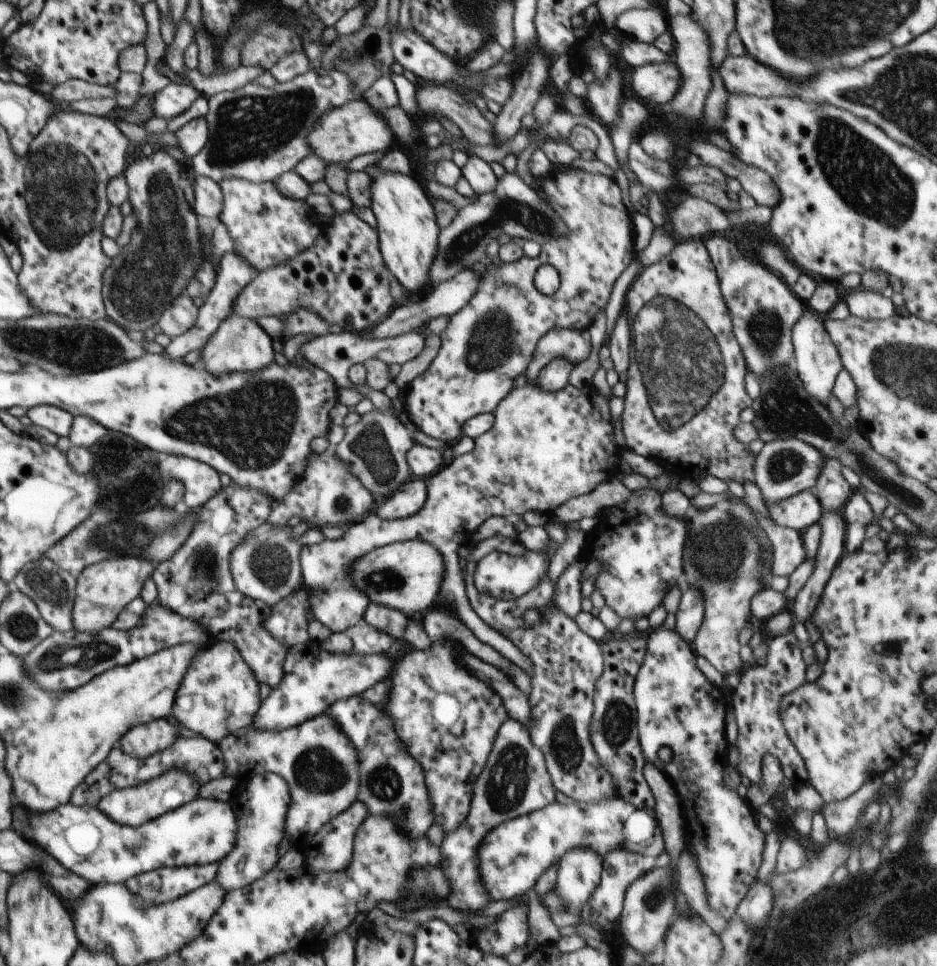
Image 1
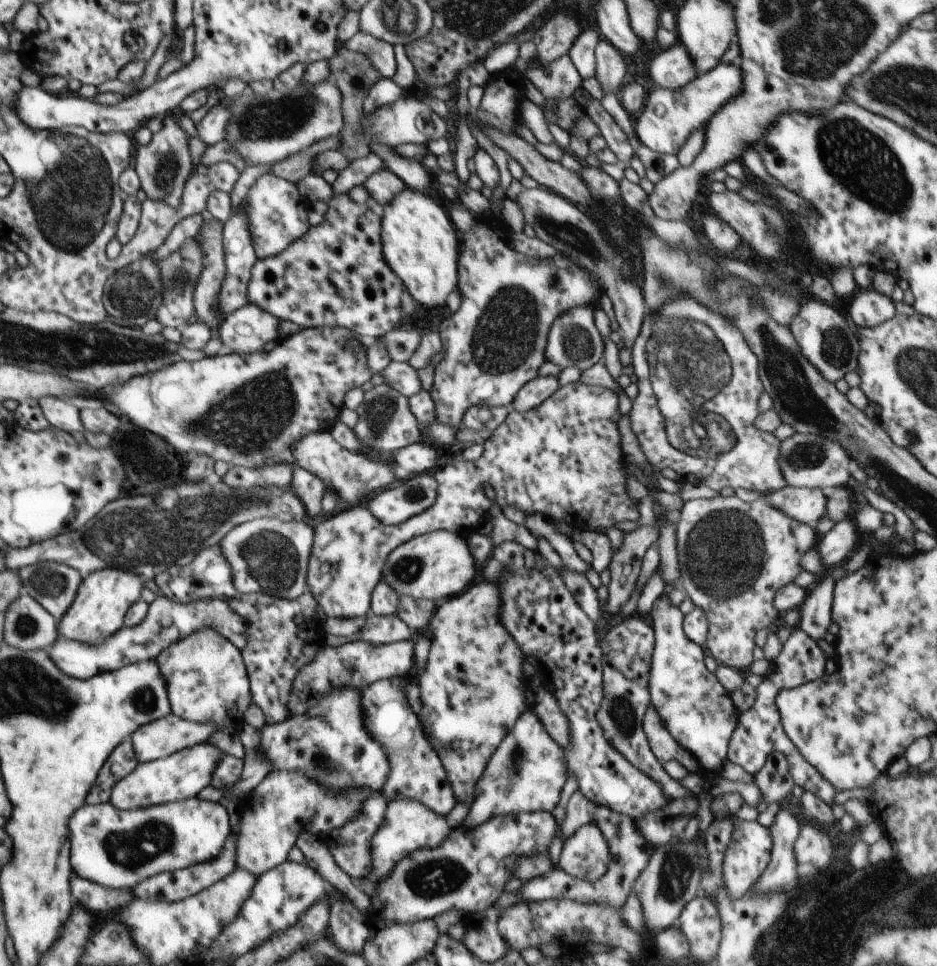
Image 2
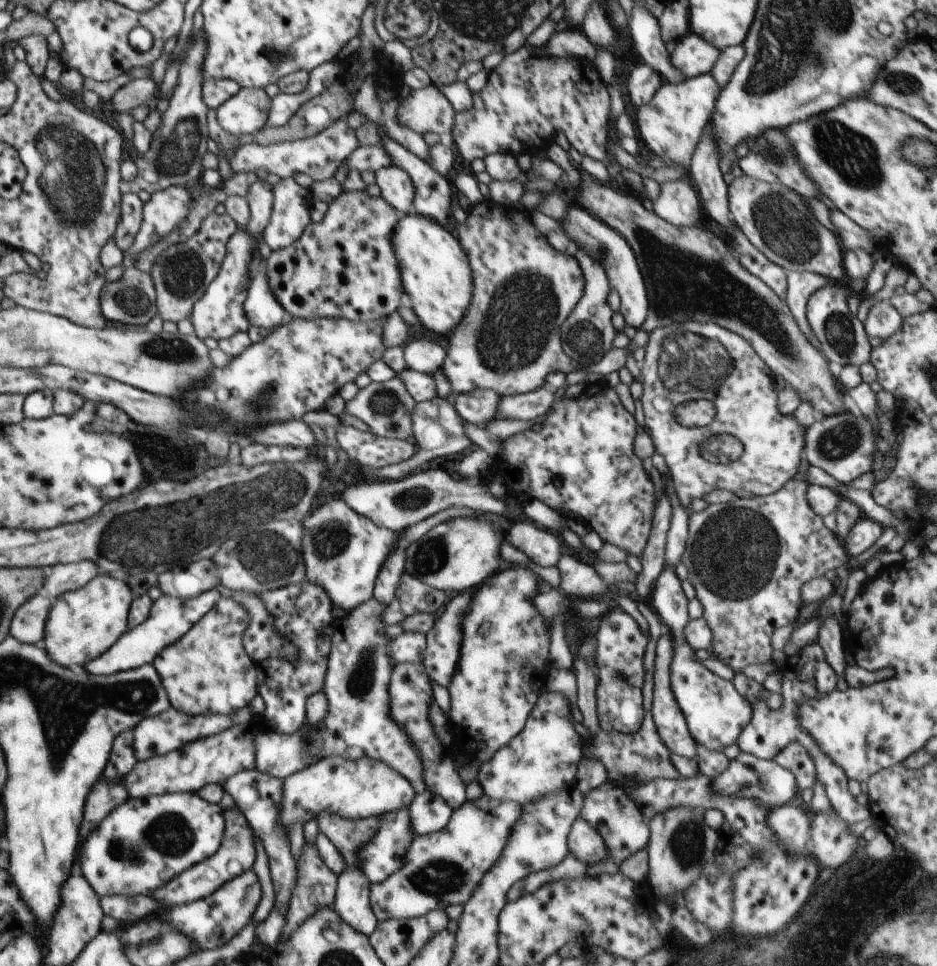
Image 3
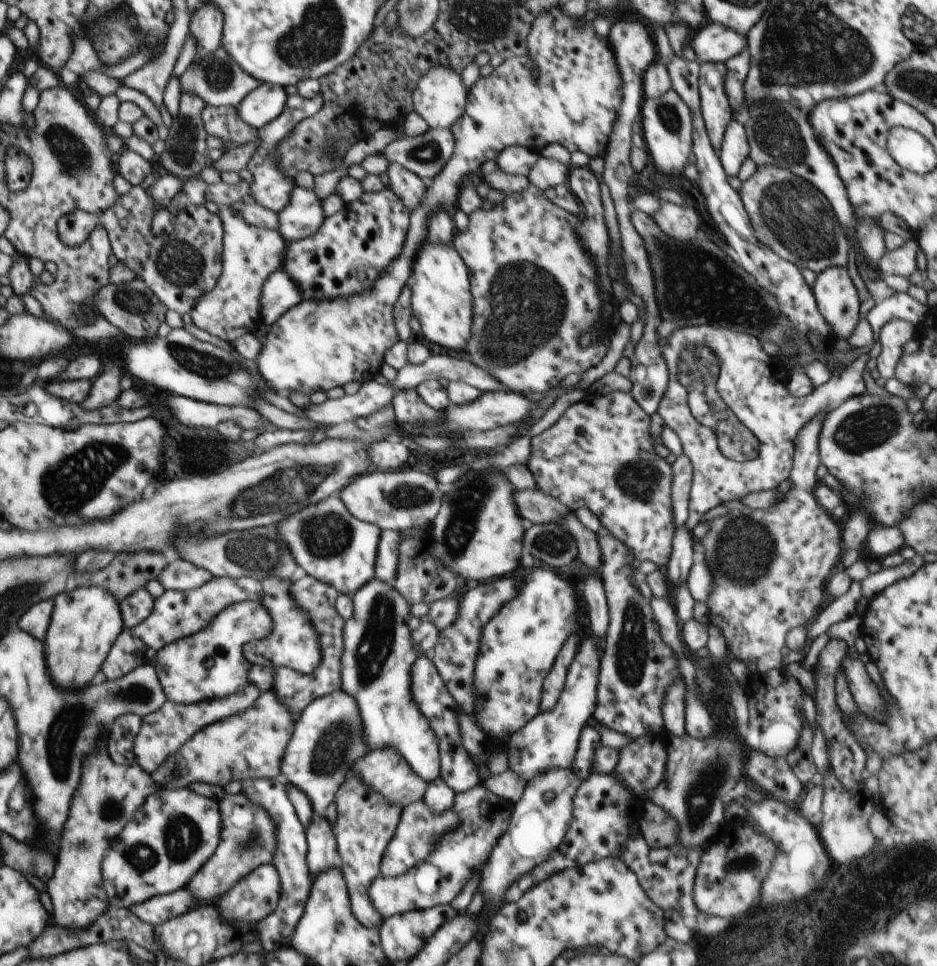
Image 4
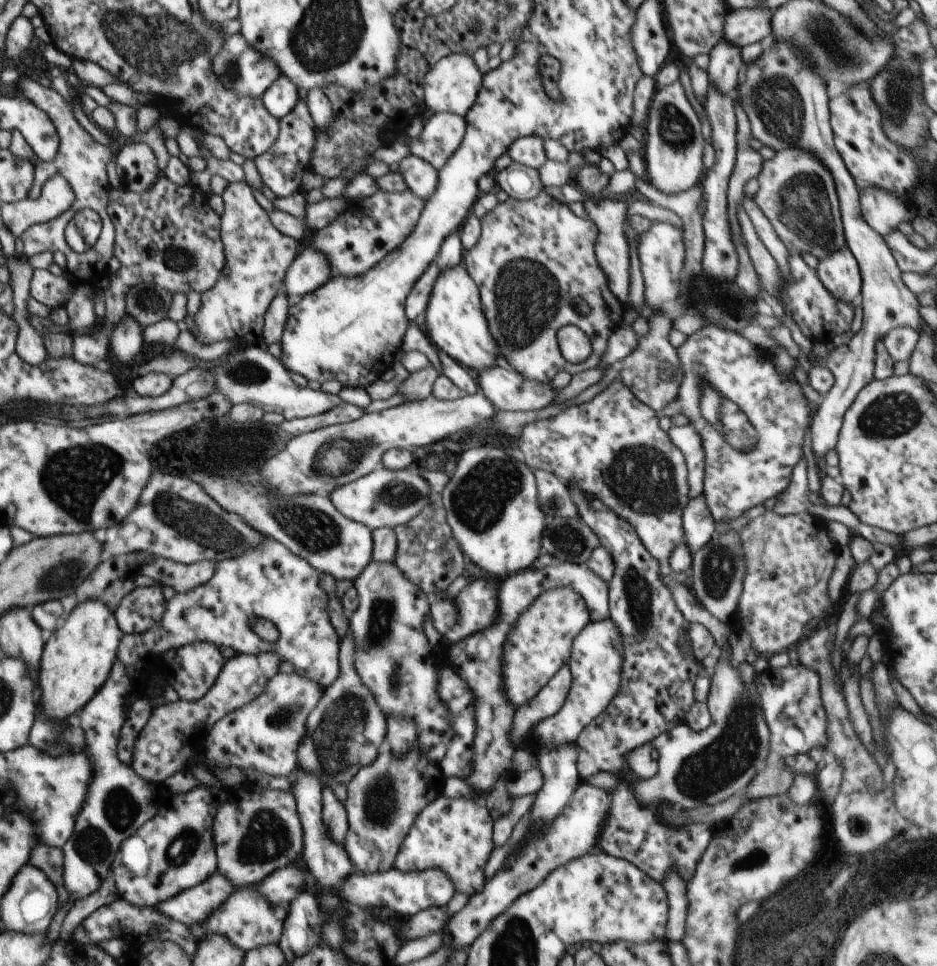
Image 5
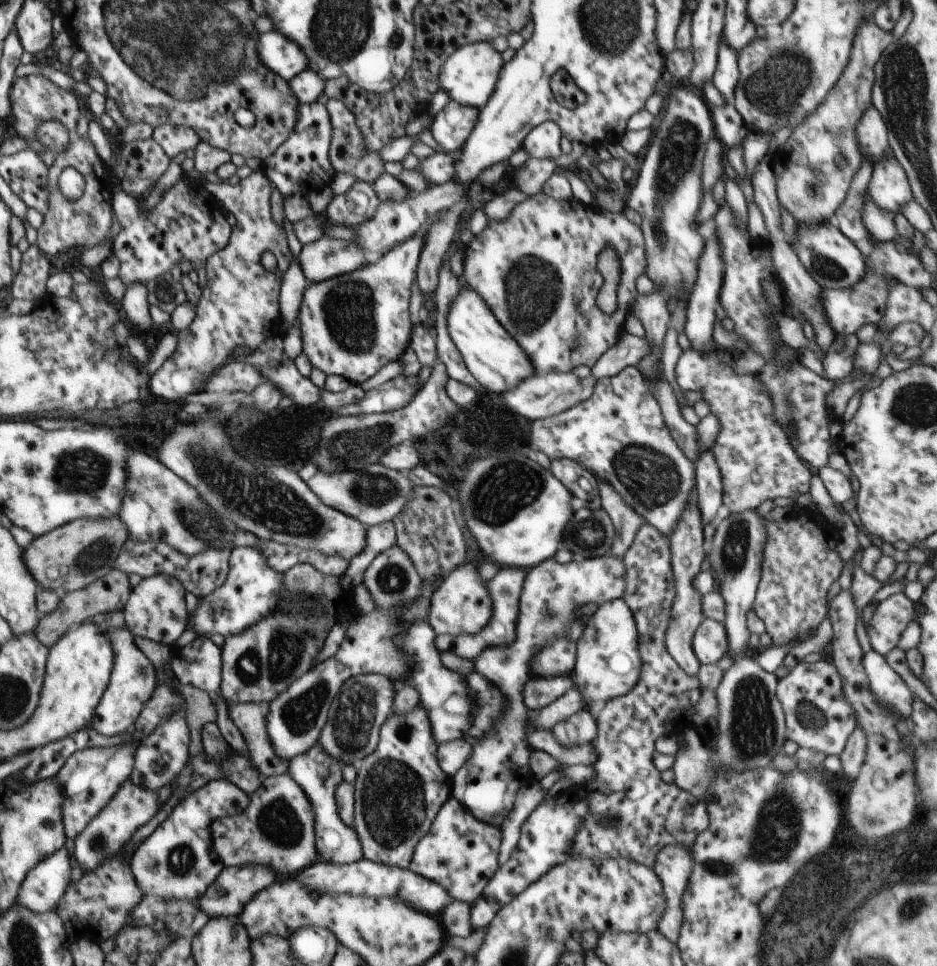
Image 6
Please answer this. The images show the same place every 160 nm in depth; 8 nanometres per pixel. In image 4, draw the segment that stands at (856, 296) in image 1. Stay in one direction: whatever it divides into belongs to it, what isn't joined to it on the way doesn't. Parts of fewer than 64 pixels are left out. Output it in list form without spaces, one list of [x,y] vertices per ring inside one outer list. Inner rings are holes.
[[[894,319],[880,329],[879,343],[882,350],[876,358],[876,369],[882,378],[888,380],[894,377],[896,364],[904,354],[902,346],[915,336],[916,326],[906,320]]]

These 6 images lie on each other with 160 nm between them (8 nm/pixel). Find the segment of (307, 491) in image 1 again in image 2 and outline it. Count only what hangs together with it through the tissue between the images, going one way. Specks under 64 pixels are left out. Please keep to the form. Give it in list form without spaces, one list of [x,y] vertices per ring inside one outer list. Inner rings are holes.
[[[329,430],[314,431],[309,435],[303,436],[297,443],[290,445],[290,448],[294,446],[294,458],[296,458],[296,464],[311,471],[312,473],[319,476],[326,486],[325,493],[327,489],[335,490],[338,493],[338,500],[342,499],[346,502],[360,502],[365,503],[366,496],[370,496],[372,492],[378,492],[382,490],[382,486],[389,486],[394,483],[394,480],[398,479],[397,471],[398,467],[394,463],[385,463],[384,461],[375,461],[370,457],[364,455],[358,455],[356,453],[350,452],[345,448],[342,448],[333,439]]]

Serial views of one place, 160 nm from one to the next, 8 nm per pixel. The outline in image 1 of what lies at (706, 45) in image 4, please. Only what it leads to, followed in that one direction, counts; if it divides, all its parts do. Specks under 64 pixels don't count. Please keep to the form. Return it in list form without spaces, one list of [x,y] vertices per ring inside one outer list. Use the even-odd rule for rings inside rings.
[[[674,62],[650,63],[634,68],[631,77],[632,88],[646,102],[666,104],[670,102],[681,84],[681,72]]]

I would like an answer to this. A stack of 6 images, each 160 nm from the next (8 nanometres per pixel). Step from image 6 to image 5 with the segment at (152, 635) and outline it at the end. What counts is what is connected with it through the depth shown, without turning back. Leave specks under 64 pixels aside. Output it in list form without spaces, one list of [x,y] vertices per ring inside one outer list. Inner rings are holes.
[[[160,585],[136,587],[122,598],[114,610],[120,631],[126,634],[143,634],[161,622],[167,601]]]

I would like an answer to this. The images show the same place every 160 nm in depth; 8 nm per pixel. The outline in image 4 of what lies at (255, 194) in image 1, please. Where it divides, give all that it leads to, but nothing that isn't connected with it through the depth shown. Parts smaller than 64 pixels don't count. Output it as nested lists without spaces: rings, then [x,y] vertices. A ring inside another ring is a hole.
[[[295,185],[288,205],[277,214],[277,232],[288,244],[312,236],[325,220],[322,201],[313,190]]]

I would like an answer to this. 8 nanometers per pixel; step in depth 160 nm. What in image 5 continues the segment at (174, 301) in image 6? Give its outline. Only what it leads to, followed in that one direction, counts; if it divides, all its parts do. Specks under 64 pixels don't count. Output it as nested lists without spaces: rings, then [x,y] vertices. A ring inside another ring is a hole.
[[[140,282],[126,292],[126,312],[134,314],[140,326],[148,327],[167,319],[173,295],[156,284]]]

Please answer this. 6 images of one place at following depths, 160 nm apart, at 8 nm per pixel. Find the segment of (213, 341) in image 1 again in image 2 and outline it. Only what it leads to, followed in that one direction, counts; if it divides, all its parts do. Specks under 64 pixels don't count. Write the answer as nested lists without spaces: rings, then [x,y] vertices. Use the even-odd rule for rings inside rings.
[[[247,303],[242,308],[236,309],[223,320],[219,328],[219,336],[223,342],[223,353],[255,353],[264,348],[270,340],[279,339],[280,319],[258,305]]]

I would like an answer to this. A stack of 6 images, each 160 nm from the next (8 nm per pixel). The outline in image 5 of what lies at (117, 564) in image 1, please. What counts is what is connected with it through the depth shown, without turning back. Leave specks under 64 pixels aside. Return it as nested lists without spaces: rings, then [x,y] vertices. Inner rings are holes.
[[[101,600],[84,601],[72,609],[66,624],[47,635],[37,680],[42,680],[42,710],[47,720],[70,720],[102,689],[117,660],[120,647],[114,612]]]

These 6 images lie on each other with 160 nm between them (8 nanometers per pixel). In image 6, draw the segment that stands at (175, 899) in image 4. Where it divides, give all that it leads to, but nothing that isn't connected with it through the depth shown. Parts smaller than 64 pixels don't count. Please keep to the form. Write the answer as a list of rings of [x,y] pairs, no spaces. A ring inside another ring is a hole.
[[[268,866],[225,867],[218,880],[196,899],[196,906],[210,918],[238,916],[256,892],[276,882],[274,872]]]

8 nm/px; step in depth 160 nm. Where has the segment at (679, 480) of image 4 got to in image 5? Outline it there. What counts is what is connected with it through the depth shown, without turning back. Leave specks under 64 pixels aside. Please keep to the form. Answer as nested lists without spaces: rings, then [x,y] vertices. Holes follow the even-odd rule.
[[[690,423],[684,426],[673,426],[667,434],[686,458],[689,499],[698,497],[703,492],[705,476],[705,451],[702,438]]]

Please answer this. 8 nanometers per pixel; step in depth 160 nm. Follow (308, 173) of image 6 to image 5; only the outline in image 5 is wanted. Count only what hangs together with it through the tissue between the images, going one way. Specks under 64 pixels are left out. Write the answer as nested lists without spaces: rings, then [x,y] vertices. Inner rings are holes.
[[[299,98],[294,110],[279,120],[279,136],[269,152],[258,156],[254,162],[258,173],[266,185],[278,198],[287,198],[294,192],[302,191],[304,174],[310,170],[308,160],[313,158],[317,144],[317,128],[310,115],[307,100]]]

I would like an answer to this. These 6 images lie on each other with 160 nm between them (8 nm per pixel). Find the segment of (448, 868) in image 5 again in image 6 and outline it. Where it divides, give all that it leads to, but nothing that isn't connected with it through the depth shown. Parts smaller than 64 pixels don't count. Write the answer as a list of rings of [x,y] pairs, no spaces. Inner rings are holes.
[[[450,796],[438,810],[430,832],[418,840],[408,870],[446,888],[452,901],[460,900],[471,904],[482,895],[482,890],[499,868],[501,840],[498,826],[478,820],[466,806]]]

